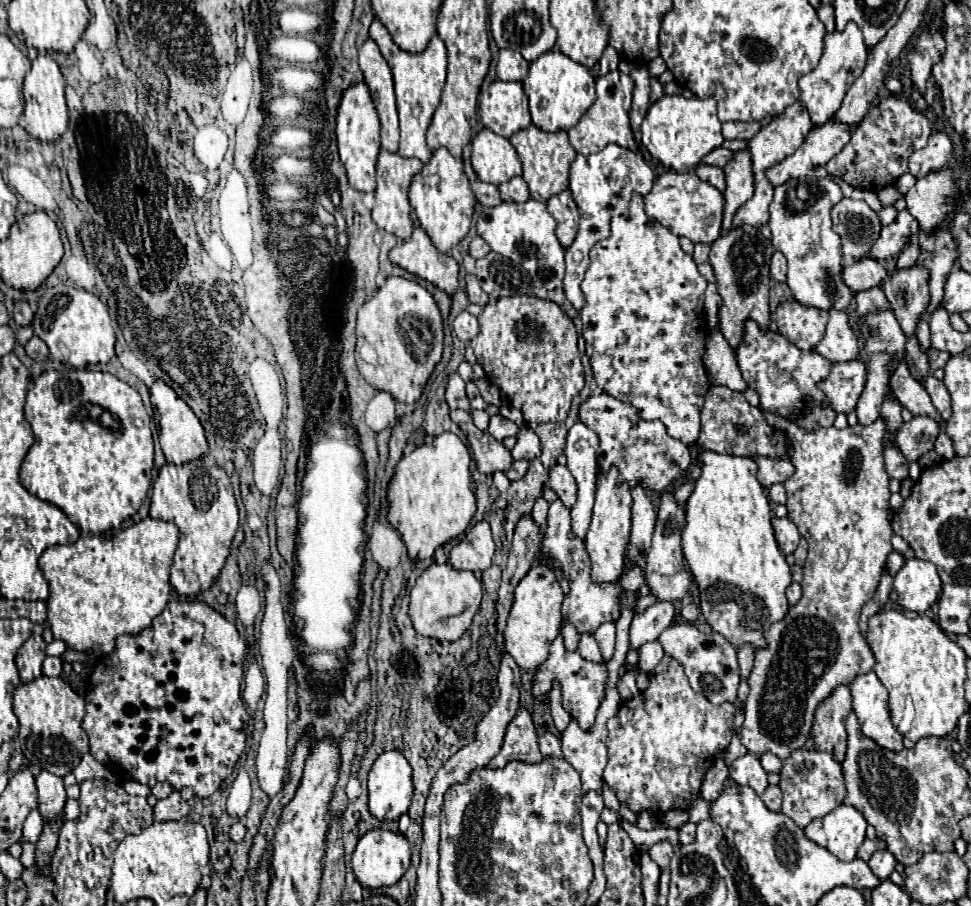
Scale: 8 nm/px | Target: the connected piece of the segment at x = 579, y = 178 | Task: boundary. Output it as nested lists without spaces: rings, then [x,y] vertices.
[[[606,145],[600,153],[594,155],[578,155],[570,167],[570,191],[578,205],[580,227],[574,243],[566,249],[566,275],[564,275],[564,293],[566,299],[574,305],[576,311],[584,307],[584,295],[580,291],[580,281],[584,279],[584,271],[588,269],[588,253],[590,249],[608,237],[610,219],[614,215],[624,215],[628,211],[628,203],[634,193],[648,195],[654,185],[654,173],[644,163],[642,155],[632,153],[620,145]]]

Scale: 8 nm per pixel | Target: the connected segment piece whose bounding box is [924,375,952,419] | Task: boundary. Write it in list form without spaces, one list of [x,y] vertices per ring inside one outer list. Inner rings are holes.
[[[930,375],[930,377],[926,379],[924,387],[926,387],[928,395],[932,397],[934,407],[940,411],[940,415],[942,415],[944,419],[948,419],[948,417],[952,415],[952,407],[950,407],[950,395],[948,395],[948,389],[944,387],[944,383]]]

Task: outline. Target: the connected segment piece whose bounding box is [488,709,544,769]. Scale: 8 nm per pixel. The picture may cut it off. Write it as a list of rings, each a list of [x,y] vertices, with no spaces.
[[[526,709],[518,711],[506,729],[506,737],[500,753],[488,763],[490,769],[504,767],[508,761],[524,761],[524,763],[540,763],[544,757],[538,749],[538,735],[532,723],[532,717]]]

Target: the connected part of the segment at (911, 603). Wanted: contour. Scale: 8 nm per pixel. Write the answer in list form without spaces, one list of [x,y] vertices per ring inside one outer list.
[[[908,559],[904,567],[894,575],[894,591],[902,609],[926,613],[934,601],[938,601],[942,583],[934,563],[922,559]]]

